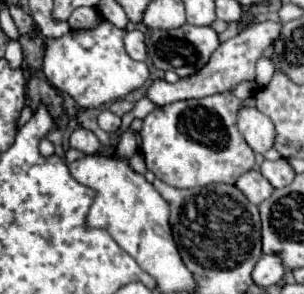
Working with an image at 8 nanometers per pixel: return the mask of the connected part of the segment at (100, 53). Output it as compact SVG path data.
M102 18L96 28L70 30L60 38L46 38L42 70L58 90L70 94L82 108L86 108L86 102L120 100L126 94L138 90L150 78L146 62L136 62L126 54L122 42L124 36L126 30L120 30Z

